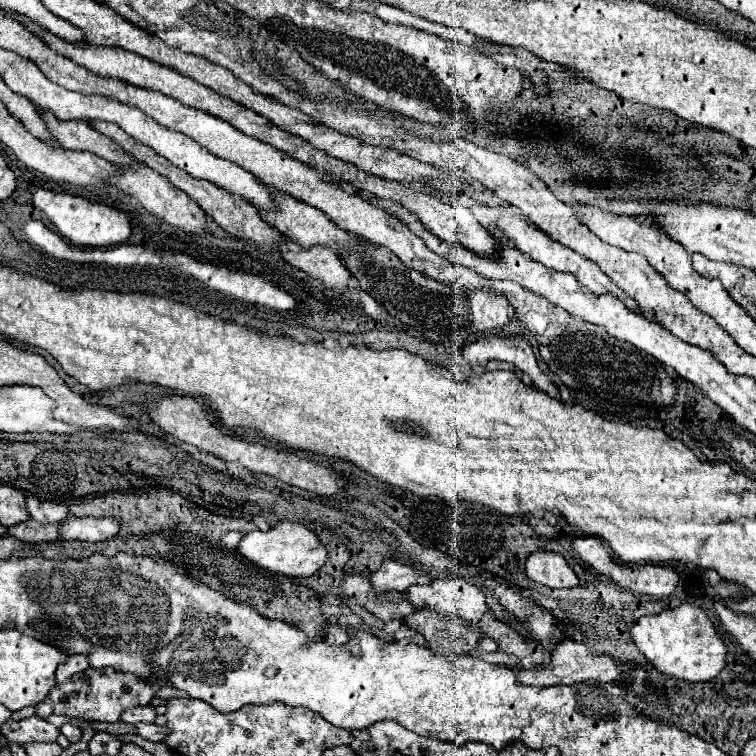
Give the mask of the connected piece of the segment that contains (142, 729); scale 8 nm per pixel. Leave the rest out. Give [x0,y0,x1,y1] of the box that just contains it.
[133,722,167,742]

